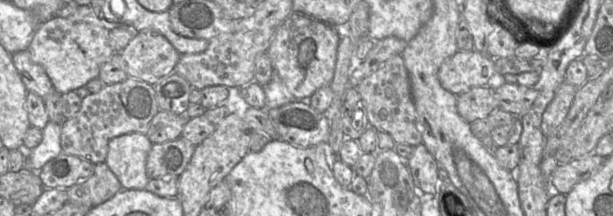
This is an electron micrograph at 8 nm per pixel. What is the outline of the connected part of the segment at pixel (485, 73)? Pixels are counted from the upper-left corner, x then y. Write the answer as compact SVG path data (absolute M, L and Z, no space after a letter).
M458 50L442 63L438 71L442 88L455 96L475 87L494 85L503 81L503 77L495 70L495 59L475 50Z

